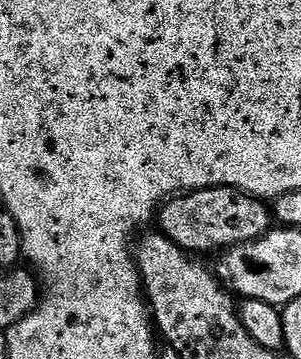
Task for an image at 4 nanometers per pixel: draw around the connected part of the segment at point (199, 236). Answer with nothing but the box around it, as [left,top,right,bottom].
[156,186,272,255]

